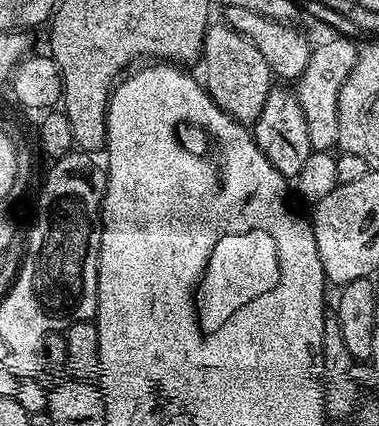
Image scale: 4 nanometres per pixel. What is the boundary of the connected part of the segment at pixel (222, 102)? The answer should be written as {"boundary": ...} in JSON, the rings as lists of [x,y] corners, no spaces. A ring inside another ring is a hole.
{"boundary":[[[223,22],[210,23],[205,32],[205,41],[201,47],[199,65],[205,71],[203,87],[213,99],[219,111],[224,112],[229,120],[240,126],[252,126],[263,114],[263,102],[274,87],[273,71],[263,62],[263,56],[255,46]]]}

